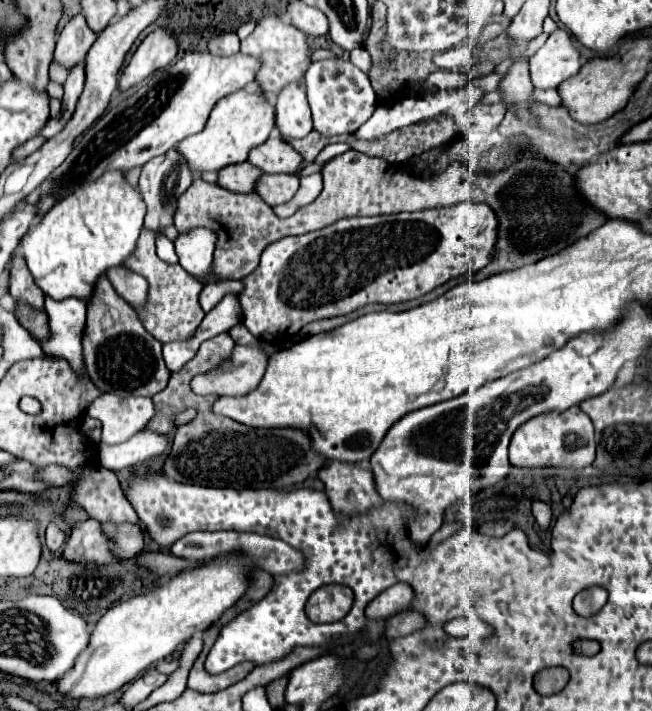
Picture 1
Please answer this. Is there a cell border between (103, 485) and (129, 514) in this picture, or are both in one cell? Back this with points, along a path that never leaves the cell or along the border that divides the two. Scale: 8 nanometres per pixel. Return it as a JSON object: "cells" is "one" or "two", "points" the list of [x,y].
{"cells":"one","points":[[116,502]]}

